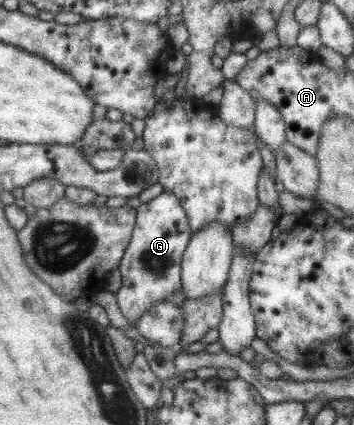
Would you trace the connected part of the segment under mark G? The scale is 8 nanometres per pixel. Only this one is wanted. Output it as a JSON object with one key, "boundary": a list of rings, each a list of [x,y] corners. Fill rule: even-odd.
{"boundary":[[[162,192],[147,203],[141,203],[135,208],[135,221],[129,243],[124,249],[118,263],[118,272],[121,276],[121,287],[114,293],[117,307],[121,315],[129,322],[136,321],[157,301],[169,299],[170,295],[180,290],[180,263],[182,253],[188,244],[191,233],[187,225],[188,219],[179,204],[177,197]]]}

